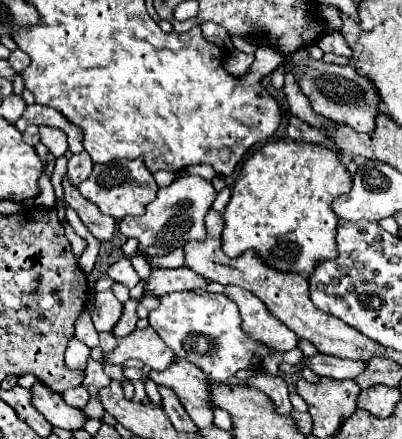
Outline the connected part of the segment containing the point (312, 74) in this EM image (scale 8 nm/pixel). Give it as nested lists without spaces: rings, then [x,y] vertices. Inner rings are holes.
[[[306,48],[304,52],[296,52],[296,56],[284,56],[284,58],[292,60],[294,64],[292,74],[296,76],[300,90],[308,96],[312,110],[316,114],[322,114],[334,122],[344,122],[352,126],[356,132],[370,132],[374,128],[374,116],[378,112],[380,98],[374,86],[366,78],[360,78],[360,74],[352,66],[316,62],[308,56]]]

